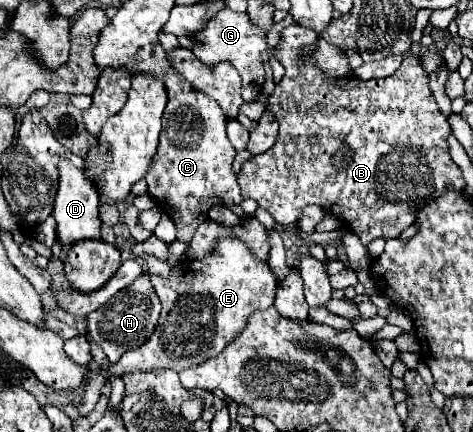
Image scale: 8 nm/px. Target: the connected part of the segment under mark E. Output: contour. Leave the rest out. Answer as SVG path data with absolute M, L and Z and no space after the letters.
M225 238L215 244L215 250L203 260L183 260L179 262L169 278L151 276L155 292L163 304L159 324L151 338L139 348L125 352L119 362L109 366L107 376L103 370L89 372L89 382L85 384L85 394L79 404L79 412L87 416L99 402L101 388L109 376L123 376L127 372L147 372L157 368L171 368L183 372L201 364L203 360L215 358L227 344L231 344L247 326L253 312L265 310L273 304L277 292L277 280L269 266L255 256L237 238Z

